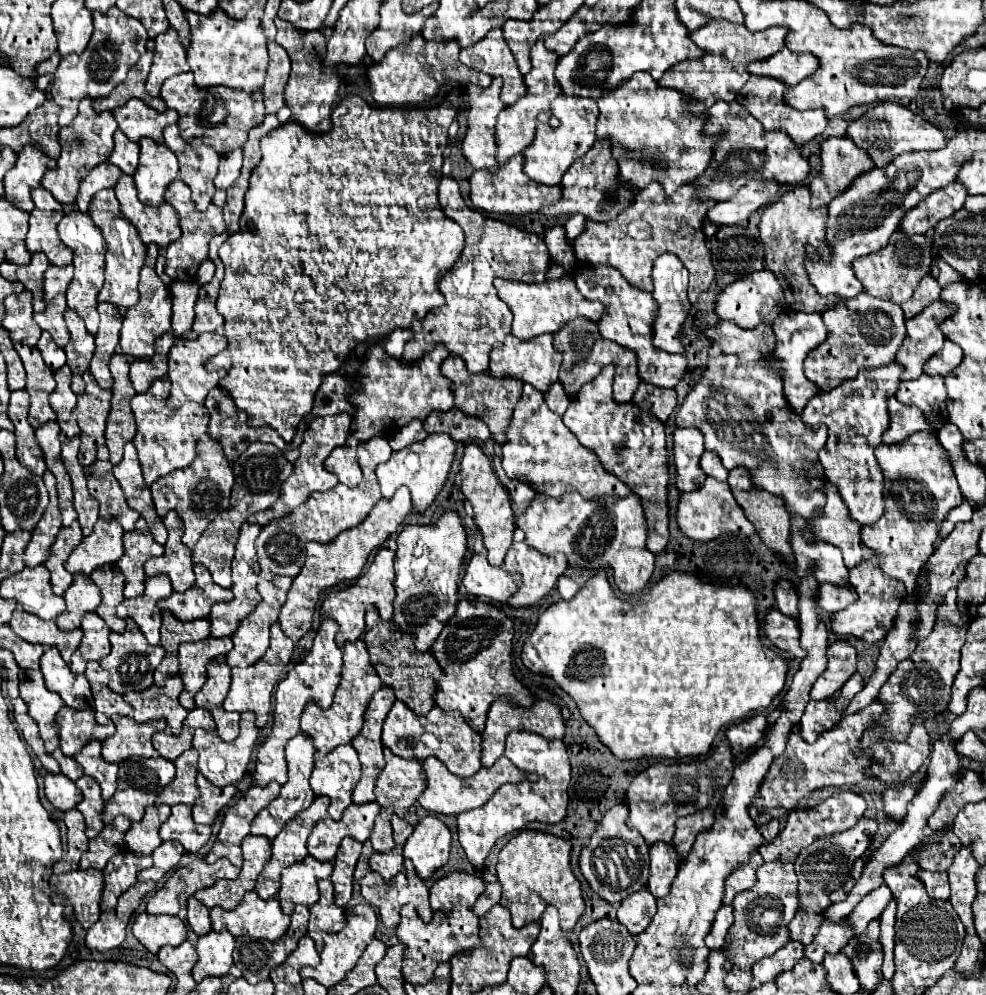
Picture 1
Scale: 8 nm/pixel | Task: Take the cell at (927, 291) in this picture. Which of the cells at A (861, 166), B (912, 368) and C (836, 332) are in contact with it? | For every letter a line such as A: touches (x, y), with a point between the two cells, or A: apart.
A: apart
B: touches (923, 309)
C: touches (903, 311)

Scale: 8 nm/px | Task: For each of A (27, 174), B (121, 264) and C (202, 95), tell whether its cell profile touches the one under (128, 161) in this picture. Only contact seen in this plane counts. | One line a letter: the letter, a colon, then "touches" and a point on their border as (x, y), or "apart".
A: apart
B: apart
C: apart

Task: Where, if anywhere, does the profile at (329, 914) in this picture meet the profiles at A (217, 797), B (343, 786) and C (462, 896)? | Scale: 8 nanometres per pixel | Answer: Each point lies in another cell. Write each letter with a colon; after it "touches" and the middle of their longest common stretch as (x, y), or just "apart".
A: apart
B: apart
C: apart

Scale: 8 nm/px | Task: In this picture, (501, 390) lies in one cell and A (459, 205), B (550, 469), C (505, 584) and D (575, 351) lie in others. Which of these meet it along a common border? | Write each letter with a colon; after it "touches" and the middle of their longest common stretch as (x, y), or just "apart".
A: touches (467, 365)
B: touches (512, 415)
C: apart
D: apart

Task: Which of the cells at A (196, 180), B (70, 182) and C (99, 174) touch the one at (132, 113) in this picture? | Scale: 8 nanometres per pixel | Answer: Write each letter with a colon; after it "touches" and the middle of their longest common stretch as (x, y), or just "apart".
A: touches (165, 128)
B: touches (114, 119)
C: apart

